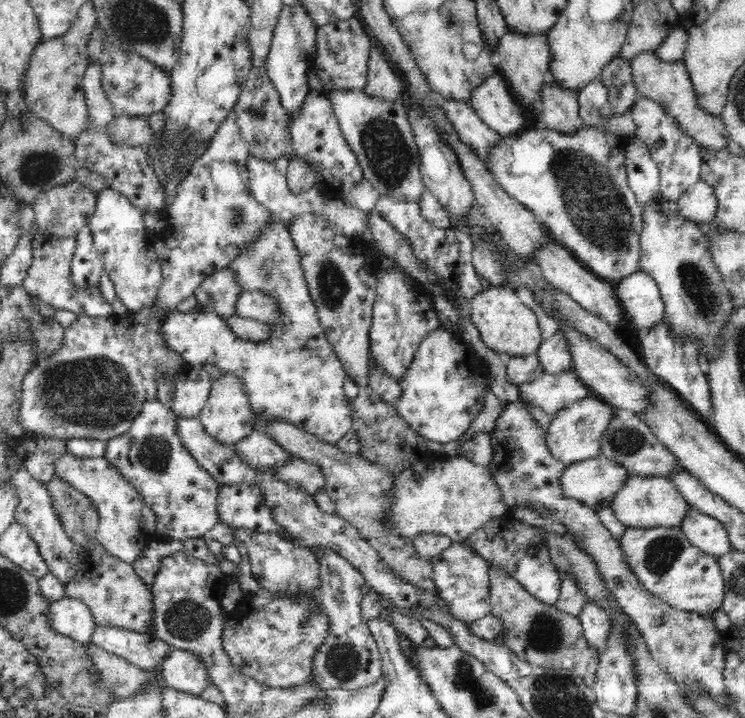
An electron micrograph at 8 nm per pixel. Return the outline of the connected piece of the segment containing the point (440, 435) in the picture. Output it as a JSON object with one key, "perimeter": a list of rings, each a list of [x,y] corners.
{"perimeter":[[[439,327],[422,339],[410,365],[403,382],[400,383],[402,396],[396,402],[399,415],[427,441],[446,444],[460,440],[484,404],[483,390],[490,389],[490,373],[486,369],[485,362],[478,360],[460,337],[456,338],[444,328]]]}

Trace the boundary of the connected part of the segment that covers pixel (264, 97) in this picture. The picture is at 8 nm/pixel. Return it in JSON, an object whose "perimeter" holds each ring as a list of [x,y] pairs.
{"perimeter":[[[265,62],[260,68],[254,68],[248,73],[233,111],[236,113],[241,137],[248,143],[249,152],[252,156],[270,162],[280,157],[290,160],[291,156],[287,154],[287,146],[291,139],[291,132],[287,128],[290,112],[282,106],[278,91],[267,75]]]}

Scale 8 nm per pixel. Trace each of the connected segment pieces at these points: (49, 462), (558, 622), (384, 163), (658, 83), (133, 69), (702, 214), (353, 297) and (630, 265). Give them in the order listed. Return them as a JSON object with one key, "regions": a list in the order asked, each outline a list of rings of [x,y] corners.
{"regions":[[[[38,438],[36,452],[30,458],[26,458],[23,466],[34,479],[46,484],[54,478],[54,461],[66,453],[70,453],[67,452],[66,438]]],[[[490,566],[489,581],[491,613],[502,619],[504,644],[522,660],[544,668],[570,670],[592,687],[600,654],[588,646],[579,617],[540,602],[499,566]]],[[[332,90],[330,99],[342,134],[357,156],[364,178],[381,196],[408,202],[419,200],[426,188],[419,171],[420,153],[404,100],[384,100],[368,96],[363,90]]],[[[653,51],[640,52],[630,61],[632,78],[639,96],[657,102],[669,114],[676,124],[698,143],[703,150],[722,150],[729,142],[729,132],[721,118],[716,118],[704,112],[697,103],[692,80],[683,60],[665,63]]],[[[95,27],[88,44],[88,62],[102,65],[102,86],[110,99],[116,116],[150,116],[160,112],[169,103],[171,80],[168,72],[158,68],[135,52],[122,52],[116,46],[105,44],[102,28]]],[[[698,181],[677,202],[680,215],[697,224],[712,222],[717,216],[718,199],[712,186]]],[[[302,214],[296,216],[288,225],[294,245],[301,257],[301,266],[310,289],[310,295],[319,315],[319,321],[324,327],[327,341],[331,344],[334,354],[342,363],[347,378],[354,381],[359,390],[369,387],[371,366],[368,364],[371,354],[369,353],[369,332],[372,324],[373,306],[375,302],[378,284],[377,274],[380,272],[380,259],[376,251],[370,245],[361,246],[350,237],[338,235],[327,224],[325,216],[321,214]]],[[[583,125],[576,134],[562,134],[554,129],[522,130],[522,170],[510,170],[514,154],[506,139],[491,148],[486,166],[495,181],[512,197],[523,204],[546,228],[555,243],[566,248],[586,270],[598,279],[618,285],[623,279],[641,271],[642,209],[628,186],[625,152],[629,145],[626,135],[612,134],[601,126]]]]}

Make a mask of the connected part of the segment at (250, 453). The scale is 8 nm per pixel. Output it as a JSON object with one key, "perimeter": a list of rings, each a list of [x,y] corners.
{"perimeter":[[[257,430],[237,442],[234,446],[235,453],[240,460],[247,462],[250,468],[277,467],[280,463],[294,457],[286,452],[270,436]]]}

